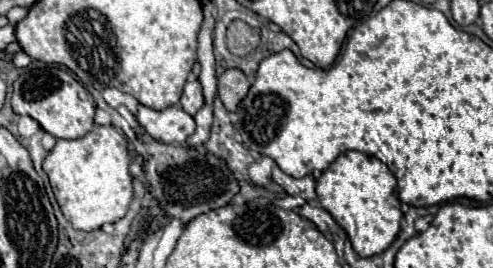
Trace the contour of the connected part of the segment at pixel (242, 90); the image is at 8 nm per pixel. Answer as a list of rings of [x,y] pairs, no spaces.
[[[226,70],[220,78],[218,78],[218,98],[222,100],[222,104],[226,106],[228,112],[236,112],[240,100],[248,94],[248,80],[244,76],[242,70]]]

